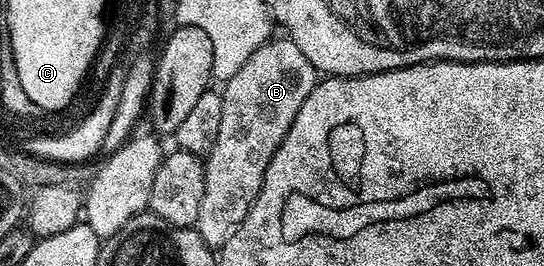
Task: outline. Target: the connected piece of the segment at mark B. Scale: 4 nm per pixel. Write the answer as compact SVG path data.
M270 38L265 41L247 62L229 80L224 81L221 97L223 98L223 118L219 121L219 138L215 138L215 146L204 157L205 181L203 182L203 202L199 202L199 218L195 225L203 242L214 250L219 250L235 234L235 230L243 222L243 218L251 210L259 190L263 186L263 178L275 150L283 142L287 130L291 130L291 122L295 122L295 114L299 114L299 106L307 102L307 94L319 83L319 73L311 62L307 62L307 54L295 46L288 38Z

